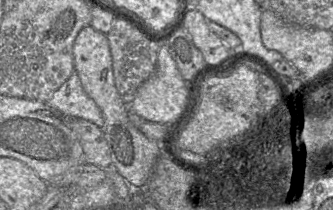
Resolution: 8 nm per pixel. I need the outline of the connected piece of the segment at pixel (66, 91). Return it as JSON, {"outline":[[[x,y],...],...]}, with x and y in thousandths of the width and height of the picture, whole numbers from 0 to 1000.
{"outline":[[[222,338],[201,386],[174,419],[138,486],[144,505],[183,538],[255,567],[297,610],[312,595],[300,514],[252,433],[234,352]]]}

